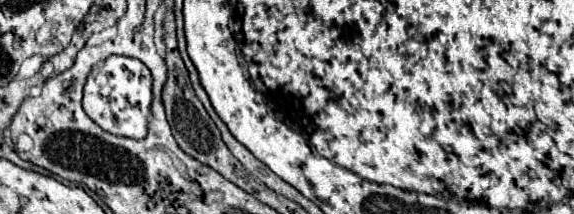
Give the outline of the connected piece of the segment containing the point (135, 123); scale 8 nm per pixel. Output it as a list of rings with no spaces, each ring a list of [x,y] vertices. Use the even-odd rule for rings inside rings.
[[[111,55],[93,69],[83,89],[84,111],[97,125],[113,135],[143,139],[147,135],[147,123],[153,101],[153,77],[147,65],[133,57]],[[129,99],[129,101],[127,101]]]

